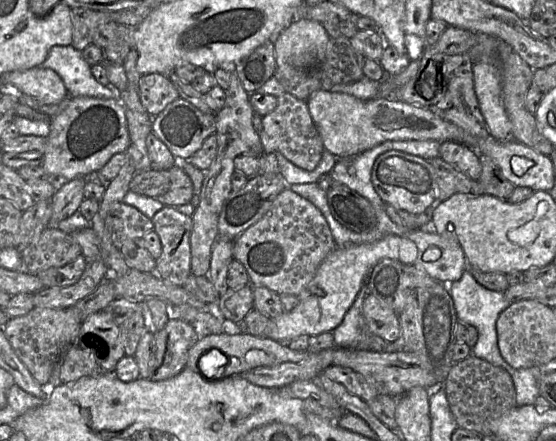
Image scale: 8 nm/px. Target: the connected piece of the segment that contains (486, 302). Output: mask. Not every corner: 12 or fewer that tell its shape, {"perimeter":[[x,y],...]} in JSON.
{"perimeter":[[468,270],[447,285],[458,320],[478,330],[471,354],[508,363],[496,321],[512,302]]}

